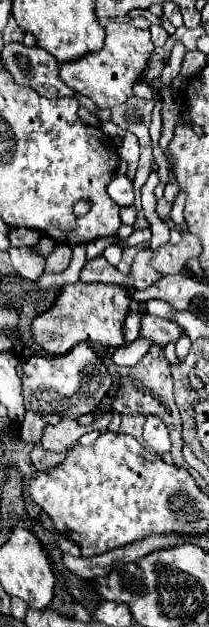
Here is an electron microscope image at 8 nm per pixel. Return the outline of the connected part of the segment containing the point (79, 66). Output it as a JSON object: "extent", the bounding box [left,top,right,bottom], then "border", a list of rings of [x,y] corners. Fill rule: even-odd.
{"extent":[59,21,155,109],"border":[[[109,21],[105,25],[105,33],[107,37],[101,51],[95,51],[59,65],[61,81],[73,91],[89,97],[93,103],[97,103],[103,109],[125,103],[127,97],[133,95],[131,87],[143,75],[149,55],[155,51],[149,31],[137,29],[127,21]]]}

